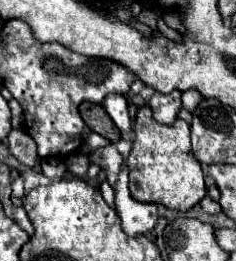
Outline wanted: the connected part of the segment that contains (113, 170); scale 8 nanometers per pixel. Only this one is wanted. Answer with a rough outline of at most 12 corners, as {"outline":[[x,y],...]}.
{"outline":[[114,145],[88,153],[106,171],[114,187],[122,169],[122,155]]}

